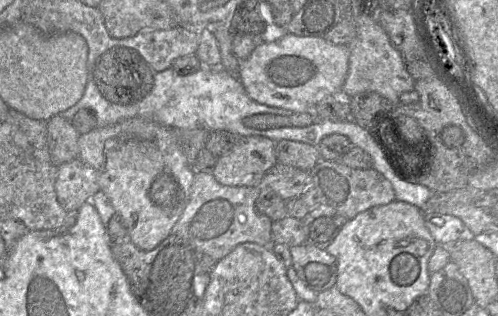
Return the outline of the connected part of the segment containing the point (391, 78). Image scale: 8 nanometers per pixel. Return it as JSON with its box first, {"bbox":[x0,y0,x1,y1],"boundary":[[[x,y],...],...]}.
{"bbox":[341,16,418,104],"boundary":[[[352,16],[357,35],[350,49],[349,68],[342,86],[341,95],[351,98],[363,92],[375,92],[391,104],[411,104],[418,101],[415,80],[406,68],[401,53],[393,46],[387,33],[375,16]]]}

